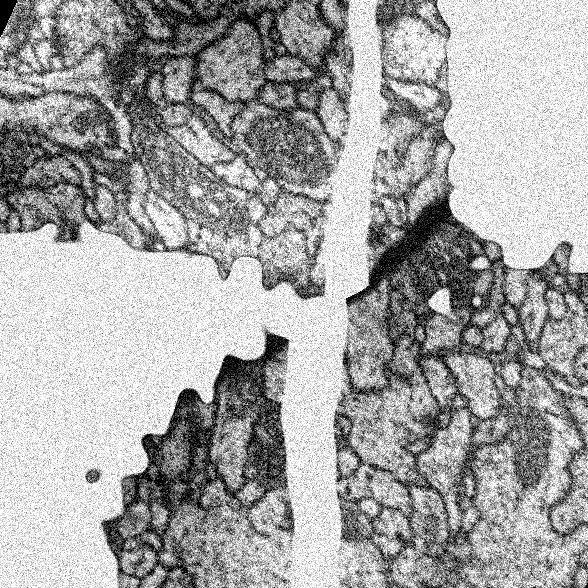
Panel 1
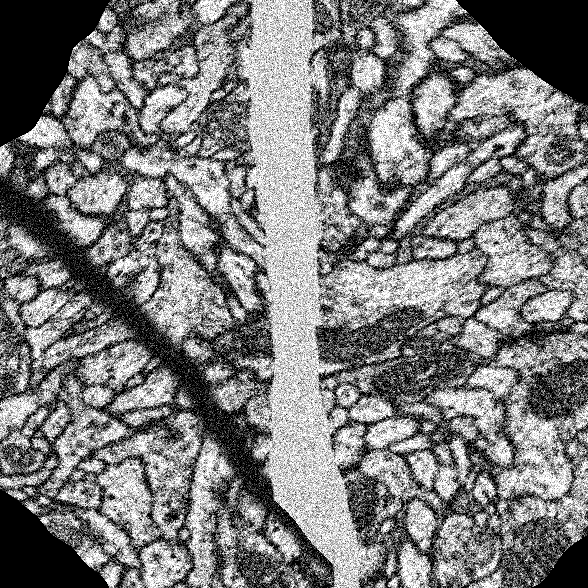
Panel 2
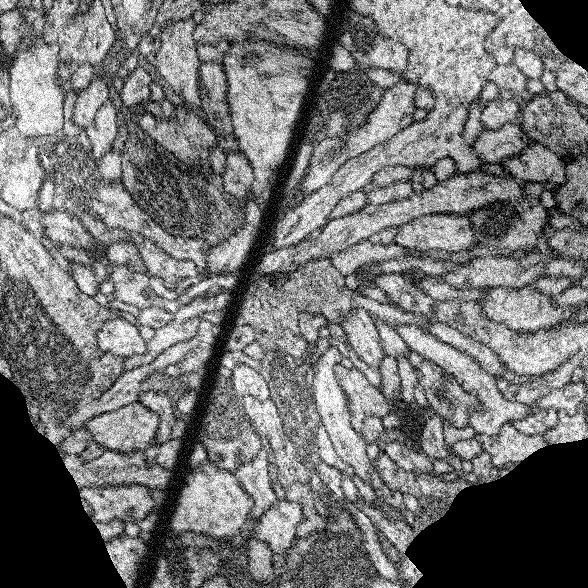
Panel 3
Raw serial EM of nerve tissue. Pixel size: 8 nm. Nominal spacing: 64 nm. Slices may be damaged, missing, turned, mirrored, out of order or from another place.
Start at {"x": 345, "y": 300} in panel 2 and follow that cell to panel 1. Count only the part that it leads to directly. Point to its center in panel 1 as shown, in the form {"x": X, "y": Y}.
{"x": 393, "y": 431}

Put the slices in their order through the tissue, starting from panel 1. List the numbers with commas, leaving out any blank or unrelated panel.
1, 3, 2

